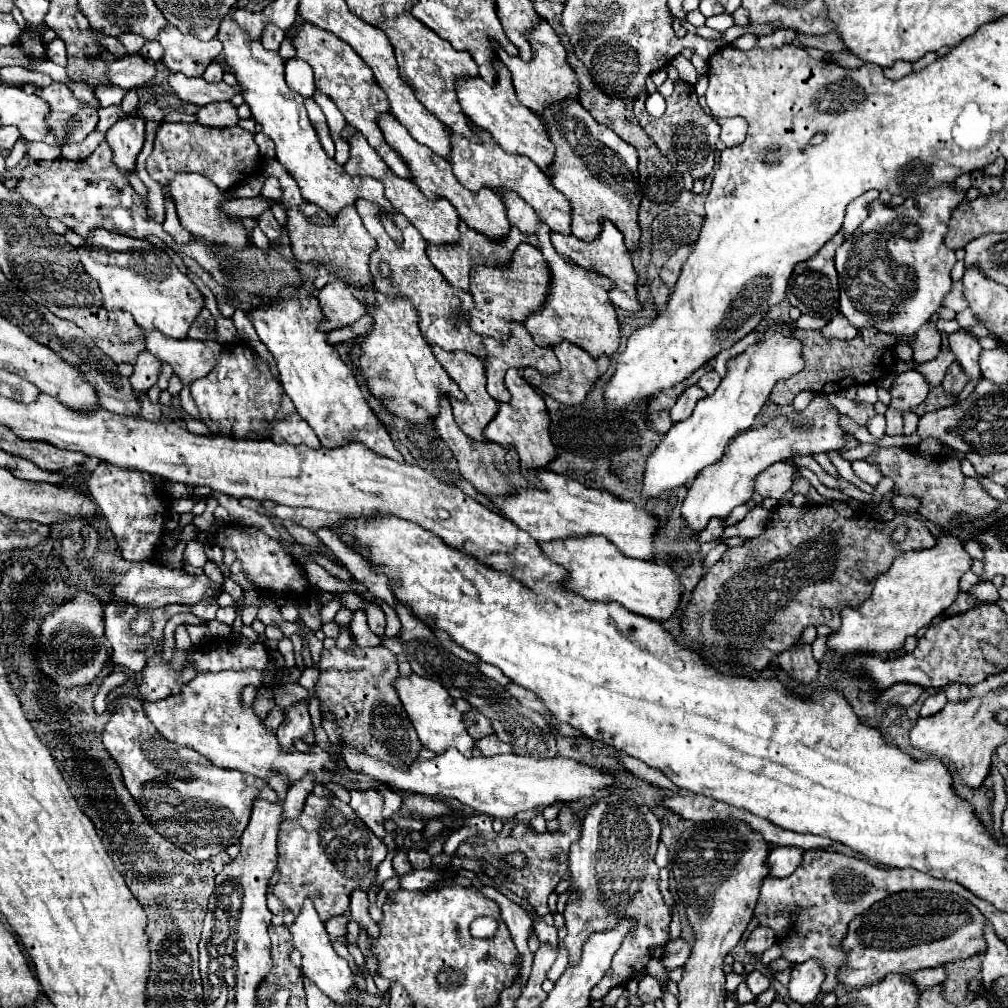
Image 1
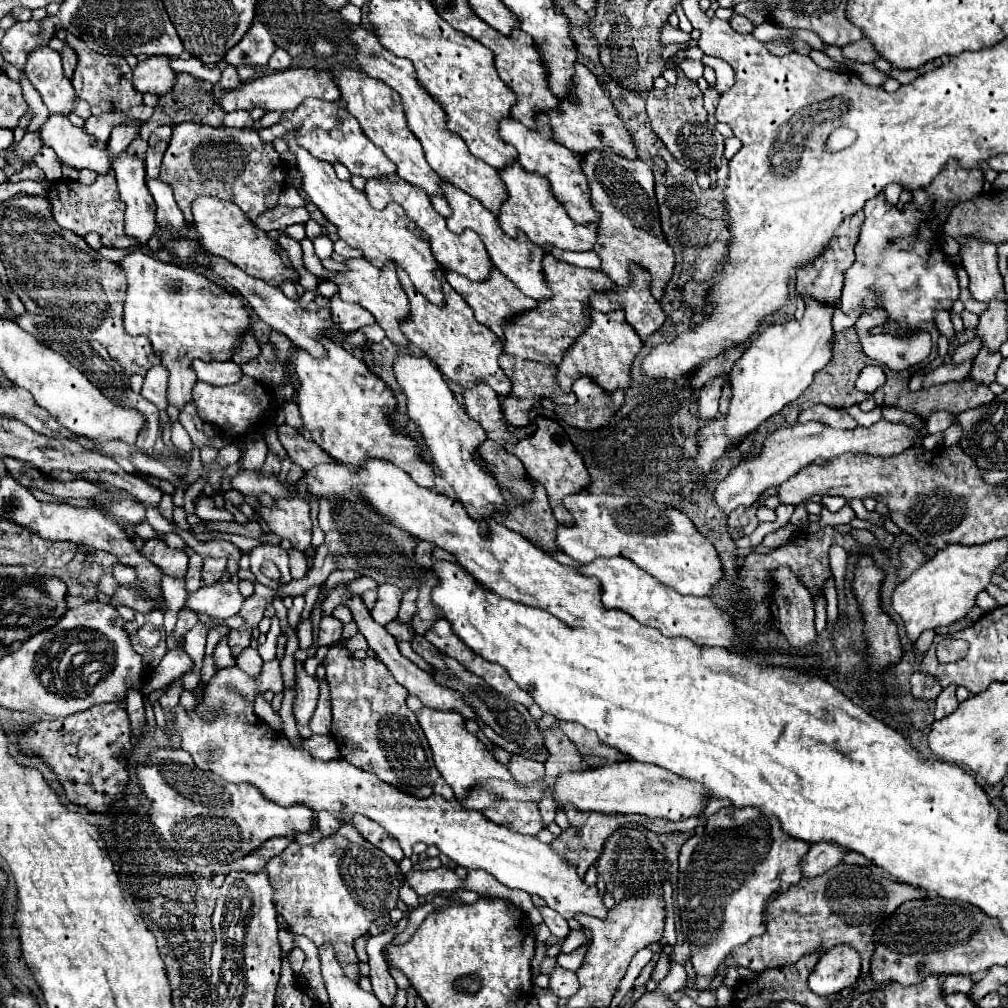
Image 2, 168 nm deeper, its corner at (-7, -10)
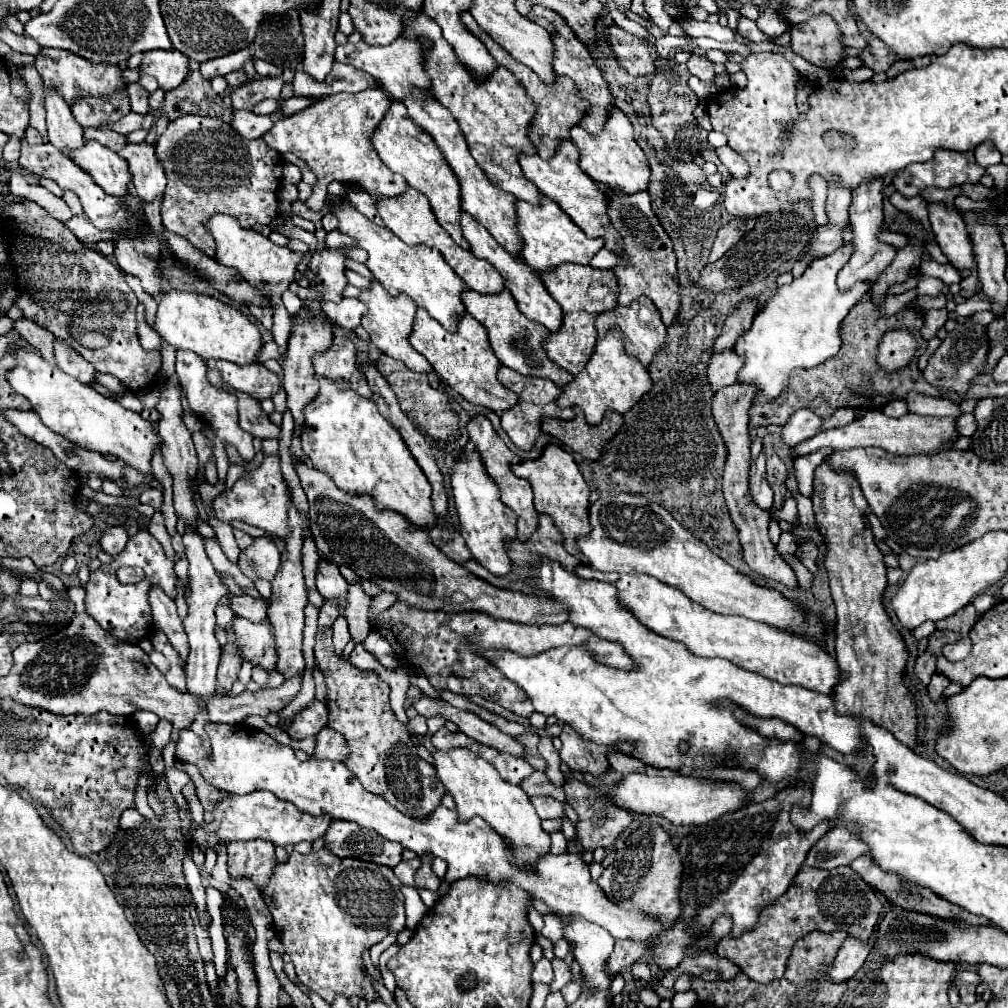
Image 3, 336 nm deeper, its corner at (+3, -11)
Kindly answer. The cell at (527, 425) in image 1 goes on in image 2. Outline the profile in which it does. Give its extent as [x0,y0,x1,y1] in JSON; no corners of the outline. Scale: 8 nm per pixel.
[511,418,591,524]

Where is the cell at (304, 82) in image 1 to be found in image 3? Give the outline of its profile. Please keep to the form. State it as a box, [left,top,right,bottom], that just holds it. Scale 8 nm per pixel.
[263,87,407,211]

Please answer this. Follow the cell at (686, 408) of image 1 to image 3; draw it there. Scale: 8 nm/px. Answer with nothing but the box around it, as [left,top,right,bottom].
[707,349,741,393]

